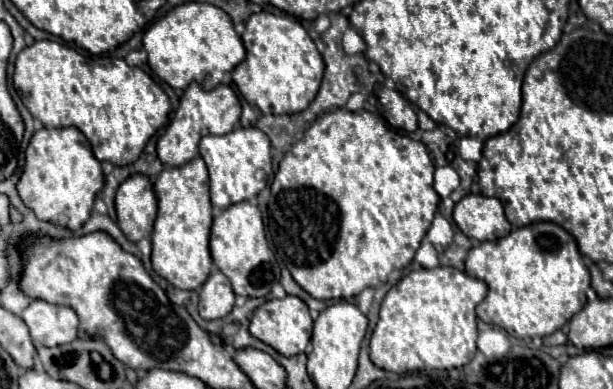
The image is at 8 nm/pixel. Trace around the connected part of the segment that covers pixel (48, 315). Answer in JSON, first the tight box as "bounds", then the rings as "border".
{"bounds":[22,300,78,346],"border":[[[32,300],[22,312],[22,320],[30,328],[32,340],[42,346],[68,344],[78,336],[78,316],[68,306]]]}

